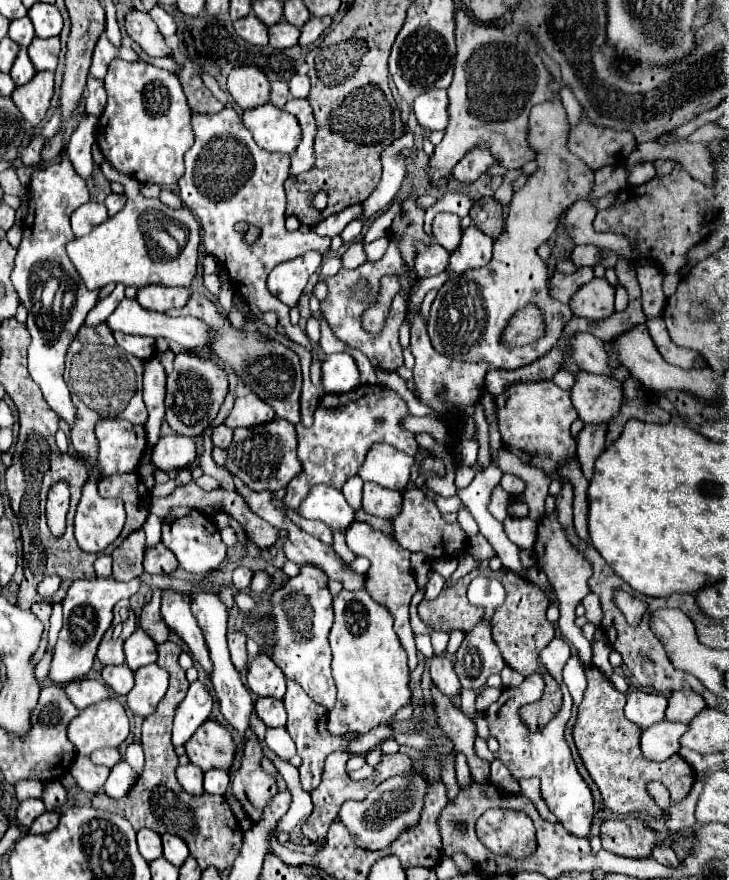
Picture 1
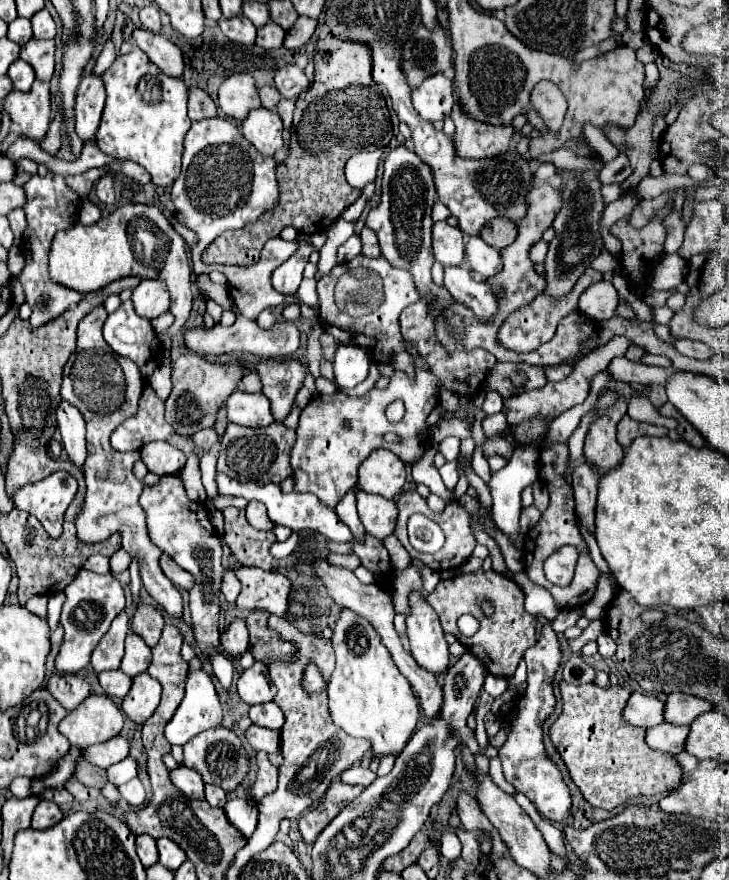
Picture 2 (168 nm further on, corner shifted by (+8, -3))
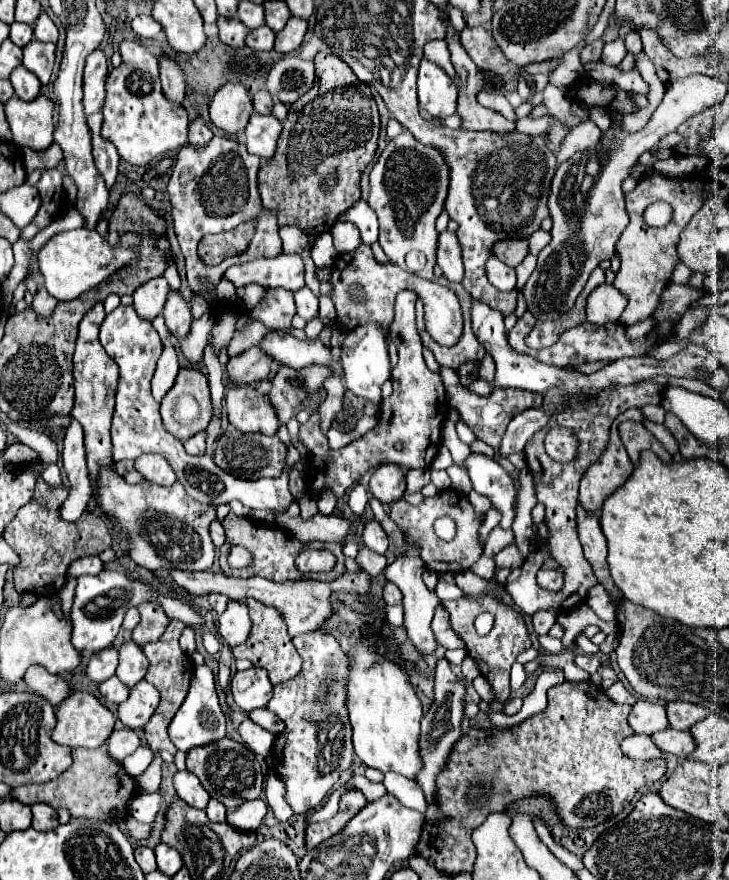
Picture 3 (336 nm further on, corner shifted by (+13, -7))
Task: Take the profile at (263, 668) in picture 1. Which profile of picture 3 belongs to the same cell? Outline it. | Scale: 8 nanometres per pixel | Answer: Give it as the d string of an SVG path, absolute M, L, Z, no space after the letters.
M250 667L246 671L238 671L232 677L230 691L236 705L248 713L248 711L266 707L266 703L272 697L272 683L268 679L266 669Z

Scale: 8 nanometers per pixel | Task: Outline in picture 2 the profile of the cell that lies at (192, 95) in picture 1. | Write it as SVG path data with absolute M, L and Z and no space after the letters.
M191 87L189 89L189 119L201 121L215 115L217 115L217 105L209 97L209 93L199 87Z

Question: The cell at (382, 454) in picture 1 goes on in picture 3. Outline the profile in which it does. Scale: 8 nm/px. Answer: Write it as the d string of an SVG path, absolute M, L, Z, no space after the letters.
M394 463L380 465L370 477L370 493L382 503L398 501L406 491L406 475Z

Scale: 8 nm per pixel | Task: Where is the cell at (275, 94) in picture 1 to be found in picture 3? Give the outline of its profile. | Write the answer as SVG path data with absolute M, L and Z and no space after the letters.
M262 89L262 91L258 91L254 97L252 97L252 101L254 101L254 109L258 111L258 113L262 113L262 115L270 115L272 113L272 97L270 97L270 93L266 91L266 89Z

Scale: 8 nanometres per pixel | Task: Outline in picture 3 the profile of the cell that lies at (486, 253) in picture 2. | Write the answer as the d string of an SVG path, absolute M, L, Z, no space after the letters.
M494 255L486 263L486 271L488 271L490 283L496 289L500 289L500 291L512 291L512 289L516 289L516 273L514 273L514 269L508 267L508 265L504 265L502 261L498 261Z

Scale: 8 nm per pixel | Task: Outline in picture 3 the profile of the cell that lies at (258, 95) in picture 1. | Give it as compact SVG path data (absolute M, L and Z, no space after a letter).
M240 83L222 85L210 101L212 123L230 135L244 131L252 113L254 113L252 99L246 87Z

